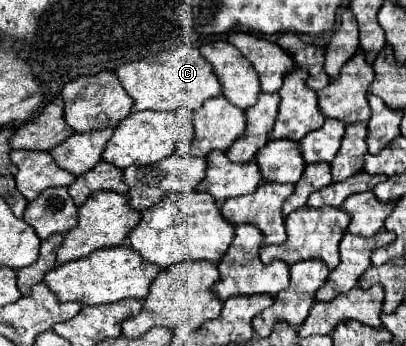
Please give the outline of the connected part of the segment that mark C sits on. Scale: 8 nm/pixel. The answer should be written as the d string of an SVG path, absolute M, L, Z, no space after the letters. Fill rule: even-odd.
M180 46L176 50L168 50L156 56L148 56L144 60L128 62L116 68L116 74L124 86L124 90L134 98L134 112L138 110L178 110L182 106L196 110L208 98L216 98L222 94L222 84L218 82L208 60L202 58L198 48Z

